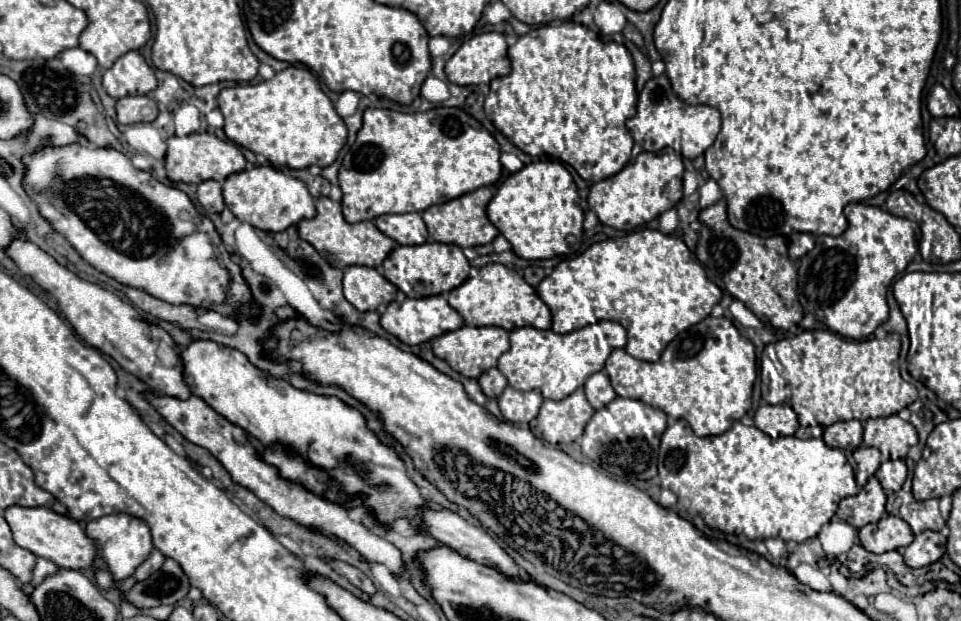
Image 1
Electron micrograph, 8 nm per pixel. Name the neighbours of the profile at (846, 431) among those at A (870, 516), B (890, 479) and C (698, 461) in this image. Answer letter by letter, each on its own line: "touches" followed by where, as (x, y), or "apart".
A: apart
B: apart
C: touches (834, 447)

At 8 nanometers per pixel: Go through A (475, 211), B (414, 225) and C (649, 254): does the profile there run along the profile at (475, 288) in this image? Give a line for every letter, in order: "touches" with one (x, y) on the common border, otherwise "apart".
A: apart
B: apart
C: touches (546, 306)

